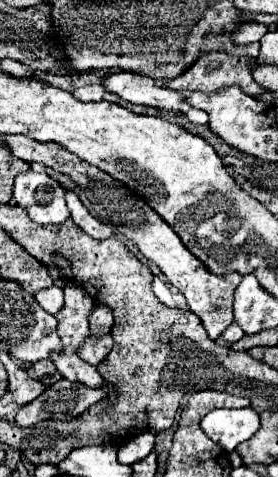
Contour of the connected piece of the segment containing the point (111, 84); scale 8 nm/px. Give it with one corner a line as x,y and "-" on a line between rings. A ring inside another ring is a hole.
110,72
102,78
102,84
108,92
118,94
126,102
146,104
168,112
182,112
182,102
186,98
186,94
182,96
176,90
164,88
154,78
146,78
134,72

